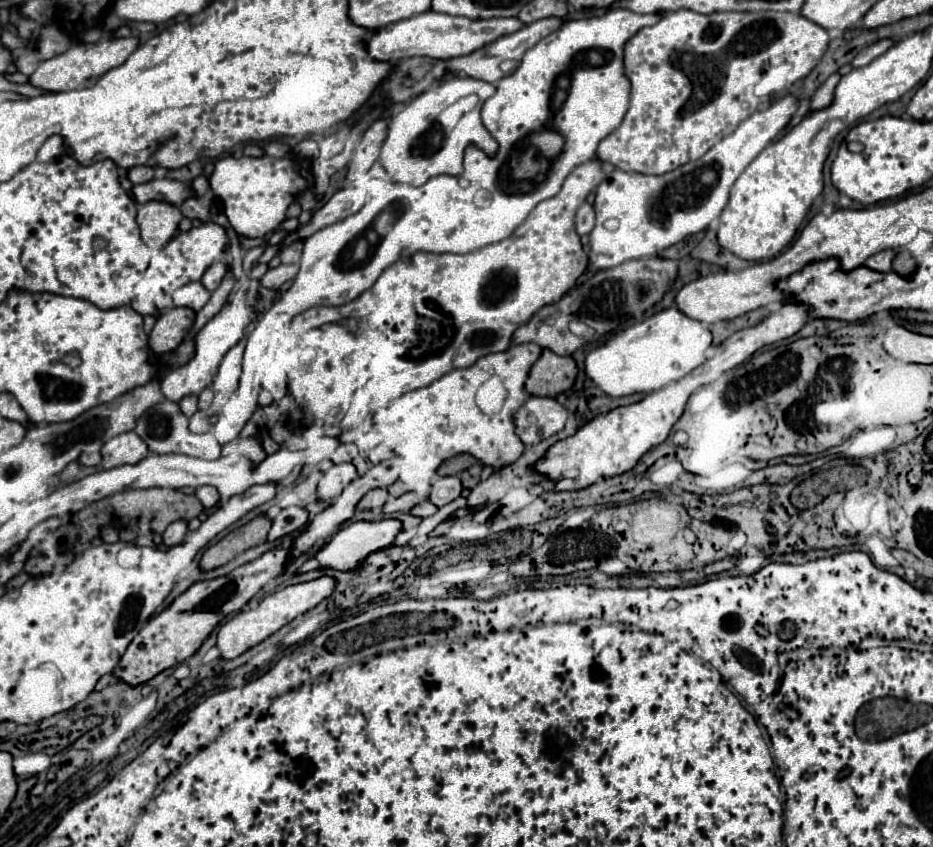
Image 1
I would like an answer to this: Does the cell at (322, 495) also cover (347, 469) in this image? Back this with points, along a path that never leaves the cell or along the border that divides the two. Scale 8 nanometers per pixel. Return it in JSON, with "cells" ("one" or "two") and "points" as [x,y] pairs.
{"cells":"one","points":[[331,484]]}

